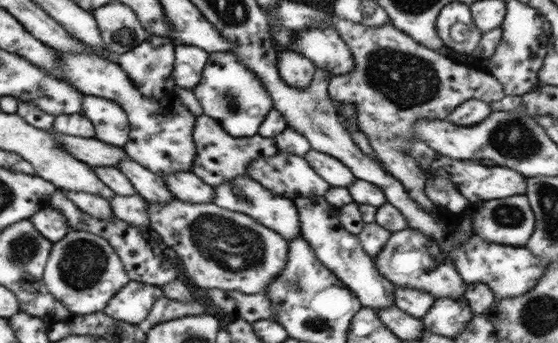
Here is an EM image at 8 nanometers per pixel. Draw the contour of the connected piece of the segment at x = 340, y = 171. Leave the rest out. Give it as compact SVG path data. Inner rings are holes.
M310 149L304 158L314 169L314 172L332 187L348 189L356 181L354 173L333 156Z

